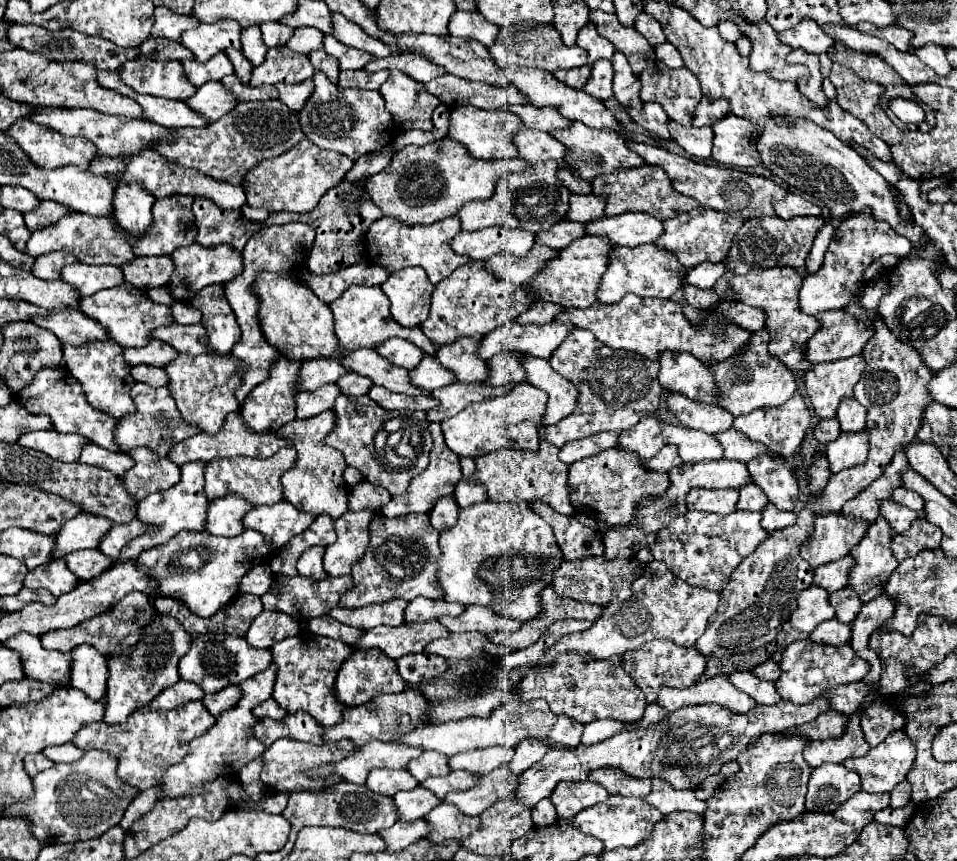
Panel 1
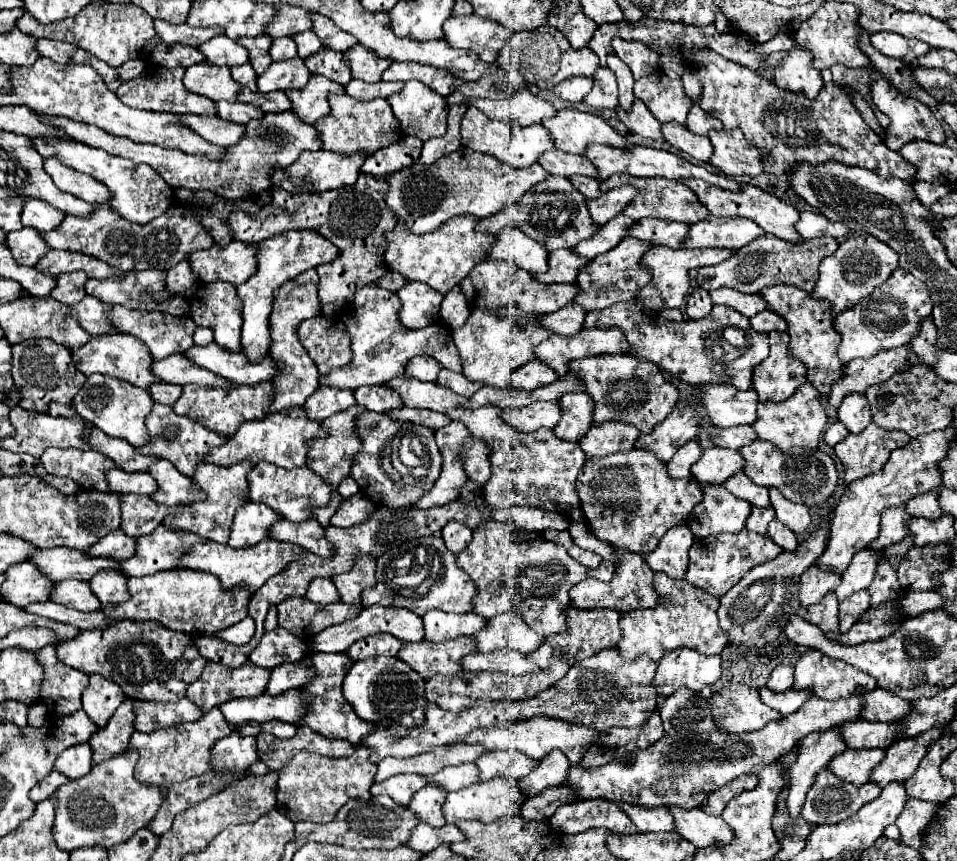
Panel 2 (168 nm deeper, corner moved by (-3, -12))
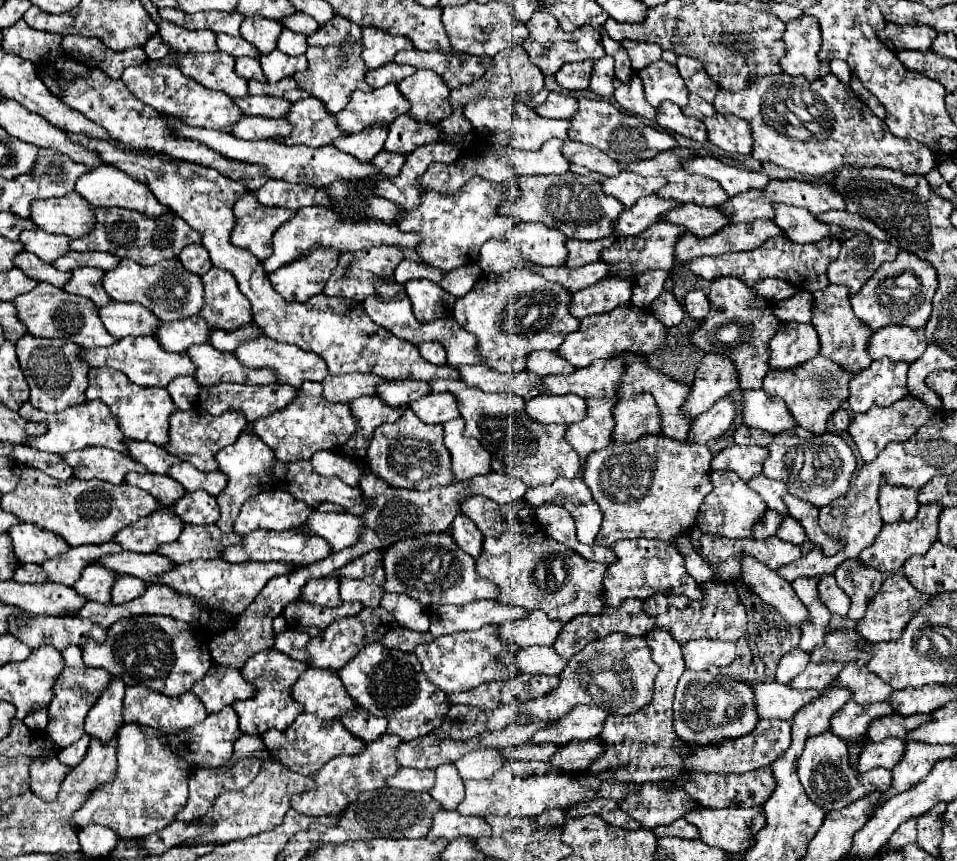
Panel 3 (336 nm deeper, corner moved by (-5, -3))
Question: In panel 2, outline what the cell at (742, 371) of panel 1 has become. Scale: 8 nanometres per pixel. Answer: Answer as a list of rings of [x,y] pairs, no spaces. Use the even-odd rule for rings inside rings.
[[[770,331],[770,355],[754,369],[754,391],[760,403],[786,401],[806,383],[806,365],[790,357],[790,337],[780,331]]]

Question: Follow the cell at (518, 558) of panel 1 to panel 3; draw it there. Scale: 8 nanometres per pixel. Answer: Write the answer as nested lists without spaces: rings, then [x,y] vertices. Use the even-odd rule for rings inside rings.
[[[544,530],[534,534],[504,532],[498,538],[484,538],[482,554],[476,558],[476,572],[498,586],[498,602],[516,604],[526,610],[544,610],[550,620],[562,624],[572,622],[580,614],[596,614],[604,608],[600,592],[606,570],[606,564],[584,560],[580,554],[552,540]],[[540,562],[546,566],[546,578],[542,582],[534,578]]]

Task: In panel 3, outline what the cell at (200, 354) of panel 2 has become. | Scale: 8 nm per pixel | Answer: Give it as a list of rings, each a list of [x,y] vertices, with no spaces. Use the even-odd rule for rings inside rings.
[[[260,334],[254,340],[244,340],[234,350],[234,354],[248,368],[270,368],[270,370],[274,370],[280,384],[290,384],[294,388],[300,388],[300,384],[306,380],[320,382],[328,374],[328,368],[324,368],[324,360],[320,360],[320,356],[316,356],[312,352],[304,352],[300,348],[294,348],[292,344],[272,340],[266,334]]]

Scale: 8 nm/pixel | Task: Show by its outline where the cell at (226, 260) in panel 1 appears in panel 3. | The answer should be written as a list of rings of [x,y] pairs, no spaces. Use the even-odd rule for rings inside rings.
[[[248,192],[236,202],[238,224],[232,232],[232,244],[248,250],[260,262],[272,254],[272,232],[292,218],[286,208],[264,208],[258,200],[252,200]]]

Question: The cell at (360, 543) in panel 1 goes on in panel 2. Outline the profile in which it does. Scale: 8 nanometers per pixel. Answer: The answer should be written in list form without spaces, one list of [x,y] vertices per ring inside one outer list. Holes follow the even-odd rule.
[[[356,557],[356,565],[344,573],[344,575],[334,575],[332,581],[342,597],[344,603],[354,603],[360,605],[360,595],[366,587],[374,587],[374,569],[376,569],[376,559],[374,557]]]

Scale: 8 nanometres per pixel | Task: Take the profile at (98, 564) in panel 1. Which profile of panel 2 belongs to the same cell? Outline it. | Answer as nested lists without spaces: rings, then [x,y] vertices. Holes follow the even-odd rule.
[[[100,571],[90,579],[90,587],[102,605],[118,605],[118,601],[130,597],[126,581],[128,579],[116,571]]]

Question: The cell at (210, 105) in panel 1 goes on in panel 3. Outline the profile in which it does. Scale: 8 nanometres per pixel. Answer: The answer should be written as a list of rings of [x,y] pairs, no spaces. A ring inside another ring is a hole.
[[[246,96],[246,98],[234,100],[234,104],[244,114],[266,116],[266,118],[284,118],[284,112],[288,112],[290,108],[290,102],[274,96]]]

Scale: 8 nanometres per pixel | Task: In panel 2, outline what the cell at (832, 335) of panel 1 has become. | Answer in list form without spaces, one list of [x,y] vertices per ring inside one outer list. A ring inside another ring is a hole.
[[[896,269],[886,283],[878,285],[870,297],[864,297],[836,317],[836,331],[842,335],[838,357],[848,363],[856,357],[872,357],[882,349],[896,349],[910,343],[920,333],[920,323],[930,317],[932,301],[926,285],[904,269]]]

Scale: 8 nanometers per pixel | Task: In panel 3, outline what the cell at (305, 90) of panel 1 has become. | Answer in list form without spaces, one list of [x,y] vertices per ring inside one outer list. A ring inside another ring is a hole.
[[[356,42],[354,46],[332,46],[332,48],[308,48],[306,50],[306,58],[308,58],[308,70],[304,72],[296,72],[292,78],[296,80],[296,84],[300,88],[304,88],[310,96],[318,98],[320,102],[324,102],[326,110],[330,114],[340,112],[346,104],[348,104],[348,96],[354,90],[370,90],[366,80],[364,80],[364,62],[360,60],[360,42]]]

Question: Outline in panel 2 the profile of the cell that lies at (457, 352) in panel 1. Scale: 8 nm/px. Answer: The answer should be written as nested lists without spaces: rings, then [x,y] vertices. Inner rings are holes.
[[[474,309],[468,321],[452,331],[462,359],[464,375],[470,381],[484,381],[492,387],[508,387],[512,371],[532,361],[534,347],[552,335],[550,329],[542,329],[538,321],[542,321],[542,317],[526,317],[526,313],[518,313],[518,309],[508,309],[508,315],[502,317],[486,313],[486,309]]]

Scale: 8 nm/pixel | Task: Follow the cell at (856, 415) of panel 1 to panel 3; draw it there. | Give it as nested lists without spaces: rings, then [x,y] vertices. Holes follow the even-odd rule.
[[[882,358],[882,360],[874,360],[868,368],[864,368],[858,374],[854,374],[850,384],[848,384],[848,392],[850,392],[848,404],[850,404],[850,410],[854,414],[864,414],[872,406],[888,406],[888,404],[898,402],[900,398],[904,398],[908,394],[908,388],[906,388],[908,366],[910,364],[896,364],[896,362],[888,360],[888,358]]]

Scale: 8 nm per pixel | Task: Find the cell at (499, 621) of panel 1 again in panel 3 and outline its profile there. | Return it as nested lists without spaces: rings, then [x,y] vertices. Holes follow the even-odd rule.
[[[534,610],[520,620],[512,620],[512,622],[502,624],[498,630],[500,630],[500,638],[506,644],[516,644],[520,648],[552,646],[556,636],[562,630],[562,624],[556,624],[556,622],[548,620],[548,616],[544,612]]]

